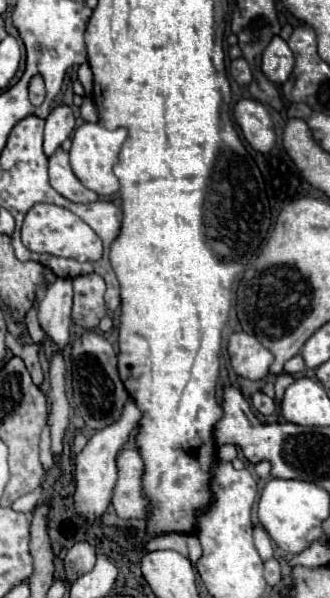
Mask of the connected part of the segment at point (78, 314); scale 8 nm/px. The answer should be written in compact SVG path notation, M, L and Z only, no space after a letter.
M97 273L73 279L73 321L83 329L95 329L105 317L105 281Z

